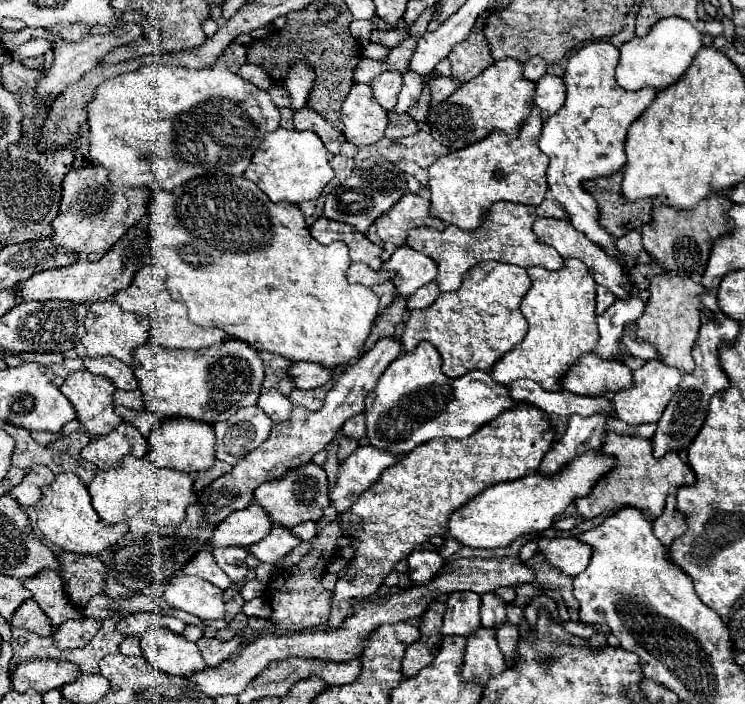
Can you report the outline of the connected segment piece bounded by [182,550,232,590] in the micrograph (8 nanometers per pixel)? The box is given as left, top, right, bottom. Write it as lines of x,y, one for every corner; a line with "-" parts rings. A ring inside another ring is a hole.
200,550
200,554
196,554
196,558
192,558
192,562
188,562
188,566
184,566
182,572
204,578
212,582
214,586
218,586
220,590
226,590
232,584
230,578
216,566
216,560
212,558
212,552
208,550

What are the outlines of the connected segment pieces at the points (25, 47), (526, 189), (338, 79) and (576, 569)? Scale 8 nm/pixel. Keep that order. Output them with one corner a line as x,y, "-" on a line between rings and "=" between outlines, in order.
32,38
32,40
28,40
26,44
22,44
22,46
18,46
14,52
12,52
12,58
16,58
16,60
22,60
22,58
26,58
26,56
30,56
30,58
36,58
36,56
42,56
46,50
50,50
52,48
52,44
48,42
48,40
44,40
44,38
=
538,106
532,108
528,120
520,130
520,138
512,140
504,132
492,132
488,138
438,158
430,168
430,214
448,224
464,230
474,230
488,208
498,202
518,202
528,206
540,206
546,198
546,170
548,158
538,148
538,136
542,132
542,112
=
308,6
300,12
290,12
286,18
288,18
286,28
272,32
268,38
252,42
248,50
248,62
262,66
276,84
282,84
288,78
290,68
294,66
296,60
308,62
316,74
316,80
306,106
316,110
322,118
332,122
336,130
342,132
340,106
344,96
352,88
352,70
360,60
360,44
352,38
348,30
348,24
352,22
352,14
348,10
346,12
342,10
336,20
322,22
320,6
=
544,536
538,540
538,550
546,556
550,566
568,576
580,574
592,556
592,548
574,536

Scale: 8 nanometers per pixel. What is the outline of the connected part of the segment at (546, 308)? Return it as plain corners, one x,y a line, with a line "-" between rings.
564,260
566,266
562,270
550,272
540,266
528,268
532,278
532,288
524,296
520,310
528,322
526,338
514,346
512,352
504,354
492,368
490,376
494,382
508,386
516,380
530,378
538,382
544,390
560,392
564,390
562,378
564,374
576,366
576,362
592,352
598,342
598,326
596,326
596,282
590,276
588,268
580,260

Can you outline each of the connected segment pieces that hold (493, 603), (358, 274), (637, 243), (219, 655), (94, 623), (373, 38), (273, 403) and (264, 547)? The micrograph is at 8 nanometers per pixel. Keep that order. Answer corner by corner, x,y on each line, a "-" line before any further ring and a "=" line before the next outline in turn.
486,592
482,596
482,612
480,612
482,626
484,628
492,628
492,630
496,630
498,626
502,626
502,622
508,620
506,618
506,606
508,604
504,600
496,598
494,592
=
352,264
348,270
348,280
356,284
364,284
364,286
376,286
390,278
392,278
392,270
386,270
386,268
372,270
366,264
=
632,230
626,236
618,238
614,244
616,244
616,248
618,248
618,252
622,256
628,256
628,258
632,258
636,262
652,262
652,258
644,252
640,232
636,232
636,230
=
200,638
200,642
196,642
200,652
202,652
202,658
208,666
218,666
220,662
226,662
230,658
230,652
224,650
224,642
222,640
216,640
216,638
=
68,620
54,632
54,646
66,650
66,648
80,648
86,646
88,640
94,638
94,634
100,630
100,620
=
374,30
370,34
370,42
376,42
376,44
382,44
386,48
392,48
396,44
400,44
404,38
408,36
408,30
=
266,390
258,398
258,406
274,420
274,422
284,422
292,414
292,402
282,396
276,390
=
272,526
270,534
252,544
248,550
260,560
260,562
268,562
268,564
278,564
292,548
296,548
302,540
298,536
294,536
288,528
284,526

